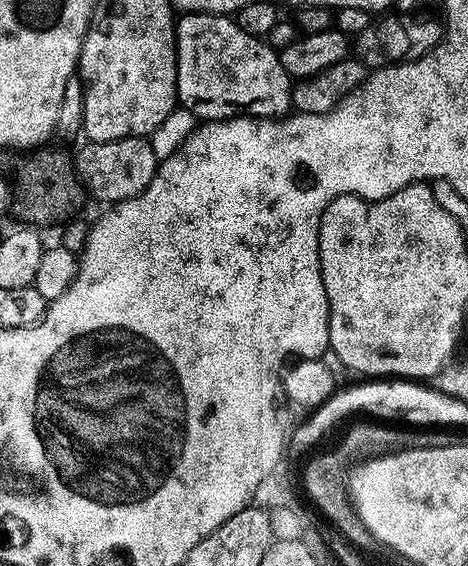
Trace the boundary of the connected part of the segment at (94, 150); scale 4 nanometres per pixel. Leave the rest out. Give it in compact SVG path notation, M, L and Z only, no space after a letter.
M127 136L121 140L111 140L101 144L88 142L85 145L76 156L74 171L80 177L85 189L91 195L93 192L98 199L105 200L105 205L115 206L121 200L137 196L154 178L158 161L151 143L143 136Z

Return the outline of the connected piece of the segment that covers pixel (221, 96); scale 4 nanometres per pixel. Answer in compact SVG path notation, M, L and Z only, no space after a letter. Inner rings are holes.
M189 12L181 15L176 21L176 99L183 107L188 108L201 121L211 122L214 120L230 120L234 116L250 116L253 118L280 118L292 108L292 89L294 87L293 77L282 66L280 53L274 47L268 45L267 39L246 34L242 26L238 26L235 19L228 14L217 14L214 12Z

